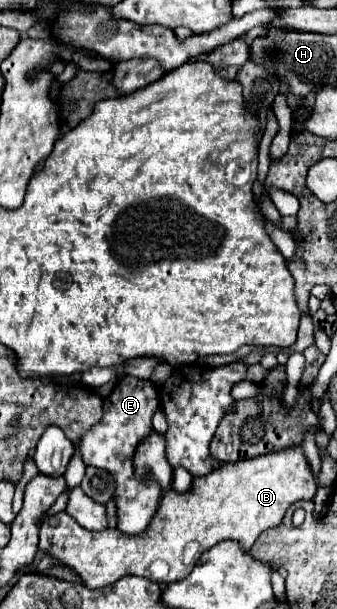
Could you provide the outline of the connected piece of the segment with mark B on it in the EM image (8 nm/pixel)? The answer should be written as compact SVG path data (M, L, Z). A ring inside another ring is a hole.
M299 446L299 450L265 454L251 462L221 464L211 474L195 478L191 492L167 492L151 526L139 536L119 534L117 528L89 532L79 528L67 512L59 512L41 522L39 550L69 566L91 590L111 586L123 576L142 576L169 584L187 578L199 556L223 540L235 540L245 552L251 550L257 536L277 526L291 504L313 500L315 492L315 476L307 468Z

